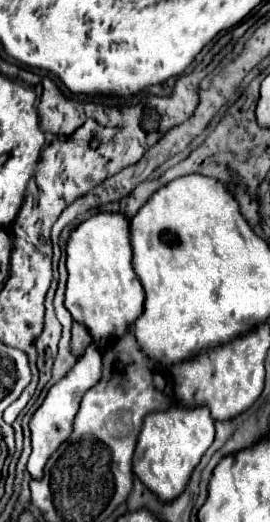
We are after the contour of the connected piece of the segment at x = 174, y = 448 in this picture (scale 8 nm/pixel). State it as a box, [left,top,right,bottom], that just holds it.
[132,405,214,503]

